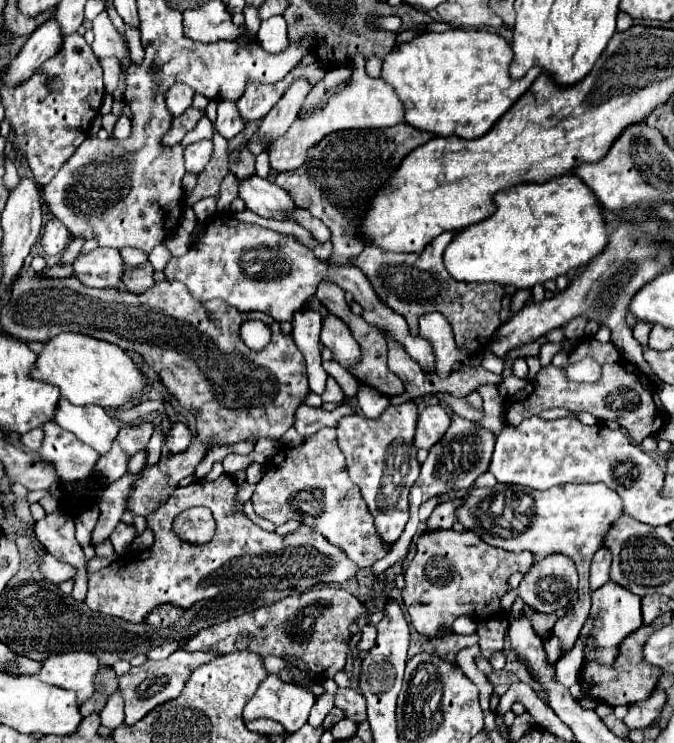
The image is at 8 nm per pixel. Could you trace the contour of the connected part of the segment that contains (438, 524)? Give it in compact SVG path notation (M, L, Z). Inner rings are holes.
M455 498L455 500L447 500L447 502L441 502L431 518L427 520L427 532L429 530L443 530L443 528L451 528L457 518L455 518L455 506L463 506L463 498Z

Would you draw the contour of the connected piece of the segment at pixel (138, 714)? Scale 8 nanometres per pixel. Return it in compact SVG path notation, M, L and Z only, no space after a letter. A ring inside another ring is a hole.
M177 650L165 660L147 660L143 666L131 668L125 676L119 678L119 688L125 698L125 724L139 722L145 714L149 714L155 706L169 702L173 698L179 698L187 684L187 676L191 676L191 670L207 664L213 658L213 654L205 652L183 652Z

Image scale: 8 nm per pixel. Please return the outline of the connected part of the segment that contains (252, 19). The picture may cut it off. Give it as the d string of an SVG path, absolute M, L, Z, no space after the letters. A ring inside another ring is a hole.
M253 6L246 7L243 10L243 14L245 17L245 25L252 34L253 42L259 43L259 40L257 39L257 33L260 28L261 21L258 17L258 8L253 8Z

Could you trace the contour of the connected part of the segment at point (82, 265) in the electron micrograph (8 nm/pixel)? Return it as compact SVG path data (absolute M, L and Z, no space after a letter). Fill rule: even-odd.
M95 248L73 262L75 276L91 288L119 288L125 274L125 262L115 248Z

